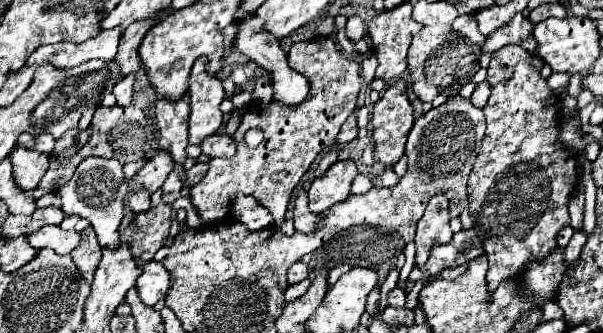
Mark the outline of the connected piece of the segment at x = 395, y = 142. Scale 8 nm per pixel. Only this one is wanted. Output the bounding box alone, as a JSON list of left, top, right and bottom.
[372,83,414,165]

